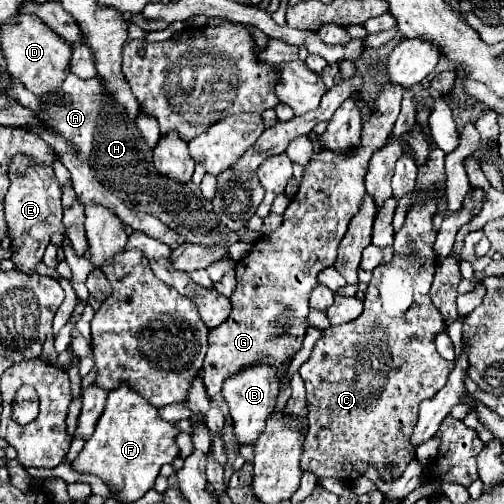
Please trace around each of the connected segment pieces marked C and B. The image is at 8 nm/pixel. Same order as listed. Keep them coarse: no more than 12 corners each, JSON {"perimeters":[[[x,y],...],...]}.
{"perimeters":[[[433,200],[298,372],[302,470],[400,478],[466,392],[434,346]],[[256,364],[224,382],[238,444],[274,412],[278,374]]]}

